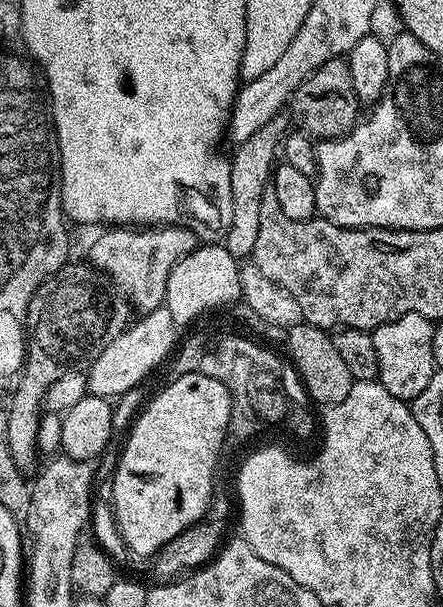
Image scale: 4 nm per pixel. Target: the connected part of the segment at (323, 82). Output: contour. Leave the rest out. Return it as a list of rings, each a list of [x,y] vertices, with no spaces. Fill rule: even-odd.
[[[332,58],[320,66],[293,94],[291,99],[291,118],[297,122],[302,131],[314,140],[342,138],[348,134],[359,121],[359,103],[357,93],[351,84],[351,72],[345,58]],[[293,106],[293,110],[292,110]]]

